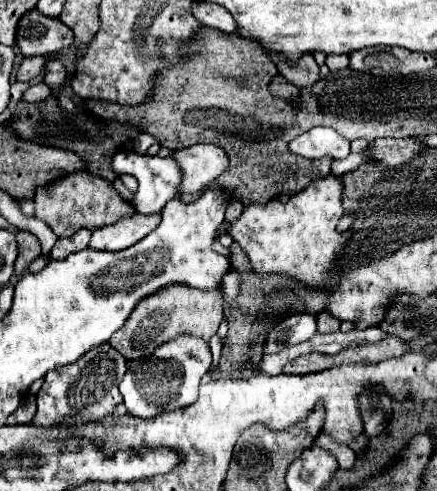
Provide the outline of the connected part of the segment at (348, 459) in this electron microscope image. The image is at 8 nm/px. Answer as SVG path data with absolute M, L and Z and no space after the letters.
M321 433L321 435L317 437L317 441L321 441L325 449L329 449L329 451L333 451L333 453L337 455L337 461L339 461L341 469L351 469L351 467L353 467L353 463L355 463L355 453L351 453L351 449L349 449L347 445L335 443L335 441L333 441L329 435L325 435L325 433Z

